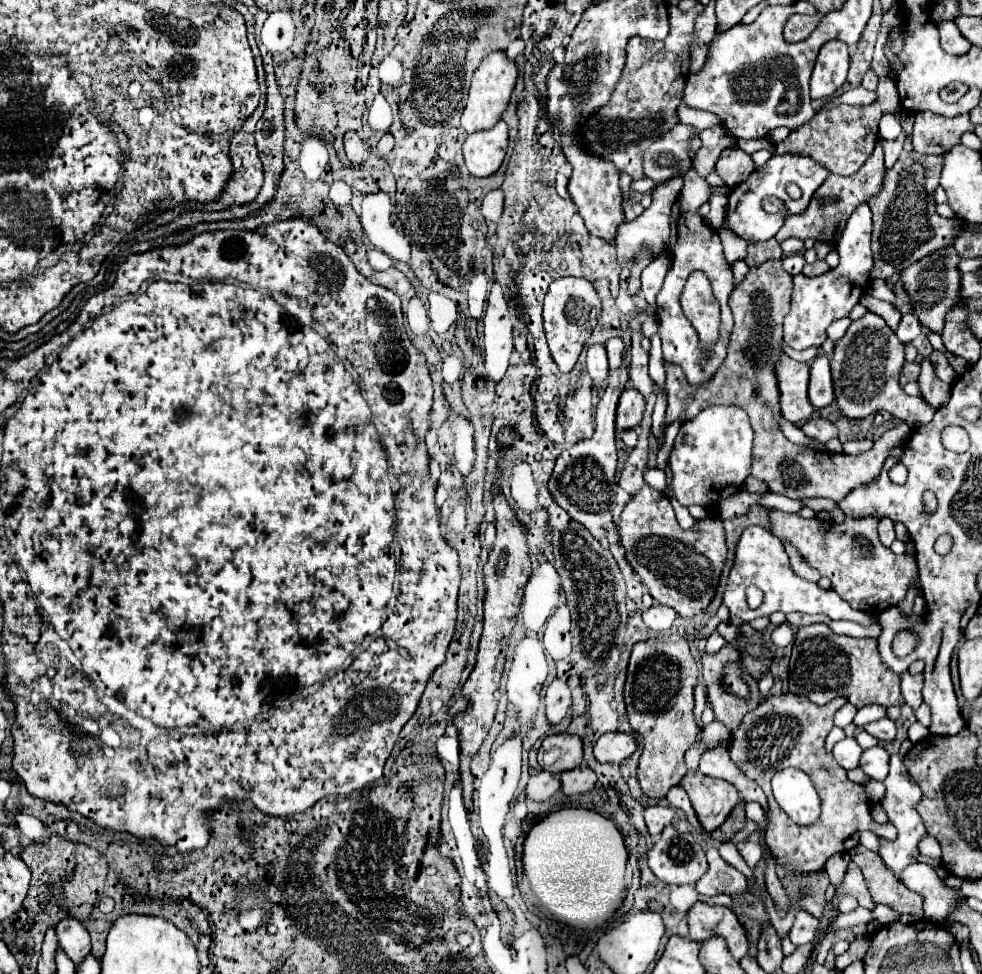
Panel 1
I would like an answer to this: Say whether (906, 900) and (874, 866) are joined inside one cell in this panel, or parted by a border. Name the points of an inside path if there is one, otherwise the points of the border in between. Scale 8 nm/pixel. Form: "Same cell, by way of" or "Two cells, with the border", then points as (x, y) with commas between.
Same cell, by way of (901, 902)

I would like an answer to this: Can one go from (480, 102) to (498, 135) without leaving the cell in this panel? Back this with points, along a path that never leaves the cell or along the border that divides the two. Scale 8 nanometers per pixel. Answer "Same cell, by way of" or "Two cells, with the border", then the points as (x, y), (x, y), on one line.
Two cells, with the border (469, 134), (475, 133), (476, 131), (483, 131), (484, 129), (491, 129), (501, 118)

